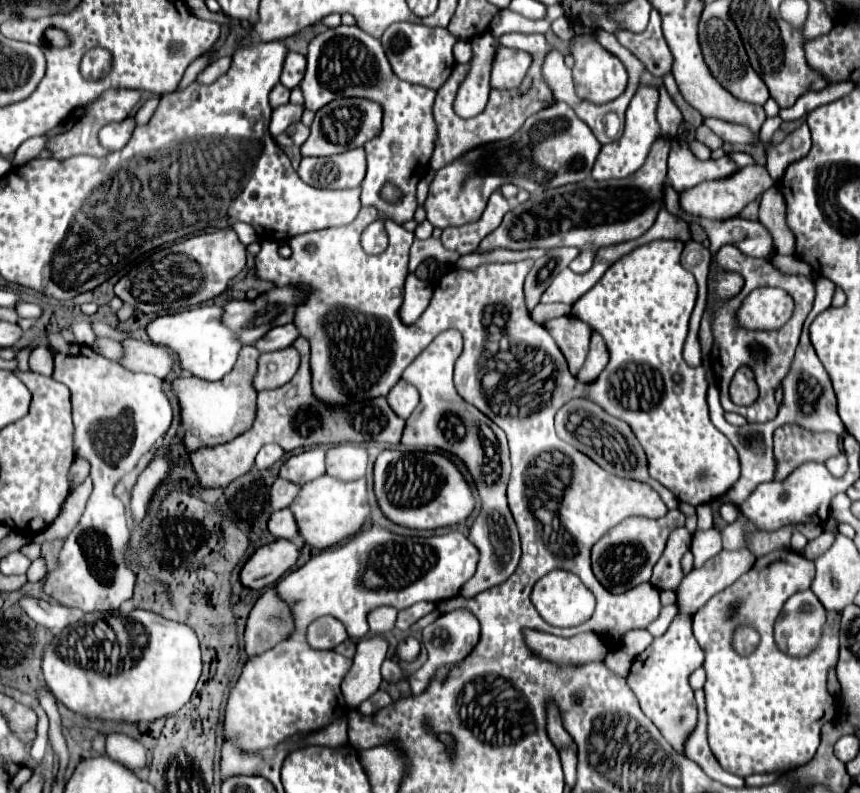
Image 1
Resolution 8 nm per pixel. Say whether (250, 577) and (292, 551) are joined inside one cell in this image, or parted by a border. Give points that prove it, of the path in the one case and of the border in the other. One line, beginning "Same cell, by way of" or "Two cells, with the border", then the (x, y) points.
Same cell, by way of (270, 564)

